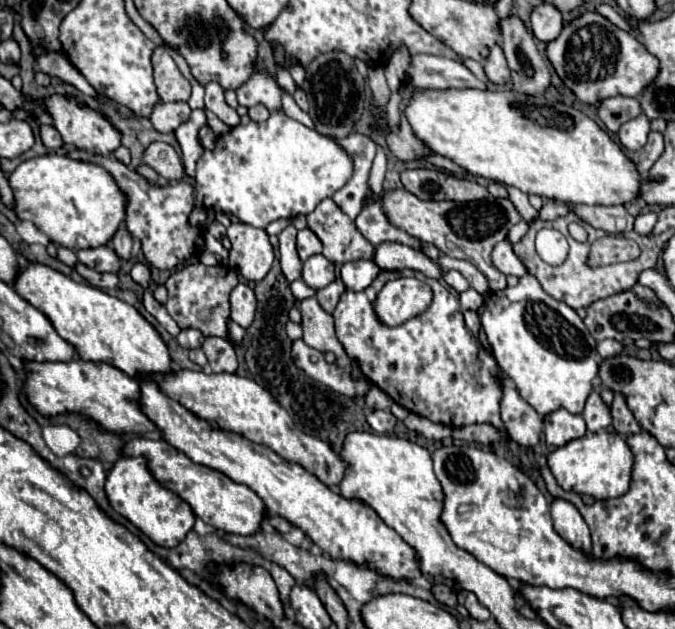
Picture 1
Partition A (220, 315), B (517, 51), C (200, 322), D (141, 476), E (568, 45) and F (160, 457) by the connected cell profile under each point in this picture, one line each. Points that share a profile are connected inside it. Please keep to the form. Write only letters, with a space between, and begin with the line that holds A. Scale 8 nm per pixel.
A C
B
D
E
F

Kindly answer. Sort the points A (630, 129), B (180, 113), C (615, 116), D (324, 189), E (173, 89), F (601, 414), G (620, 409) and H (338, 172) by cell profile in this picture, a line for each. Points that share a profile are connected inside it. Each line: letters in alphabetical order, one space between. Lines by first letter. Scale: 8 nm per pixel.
A
B
C
D H
E
F
G

